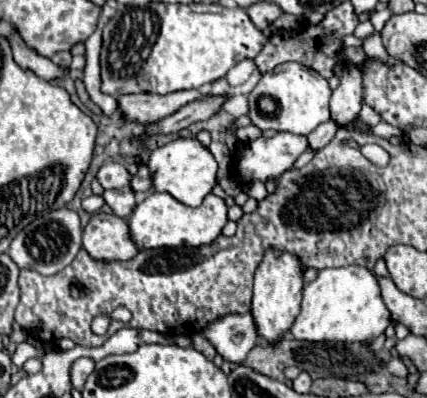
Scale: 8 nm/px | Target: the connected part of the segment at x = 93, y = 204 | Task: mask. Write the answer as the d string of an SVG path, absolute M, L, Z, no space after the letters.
M89 196L83 200L83 210L89 212L89 214L95 214L101 210L101 206L105 204L105 200L101 196Z

